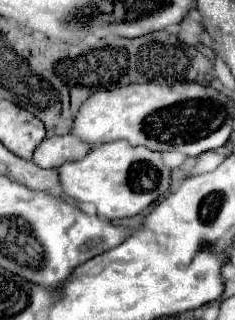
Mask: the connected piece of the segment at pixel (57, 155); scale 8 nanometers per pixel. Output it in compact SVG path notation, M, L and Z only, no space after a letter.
M53 136L45 138L33 152L33 162L39 168L59 168L65 162L81 160L91 150L89 144L77 140L75 136Z

